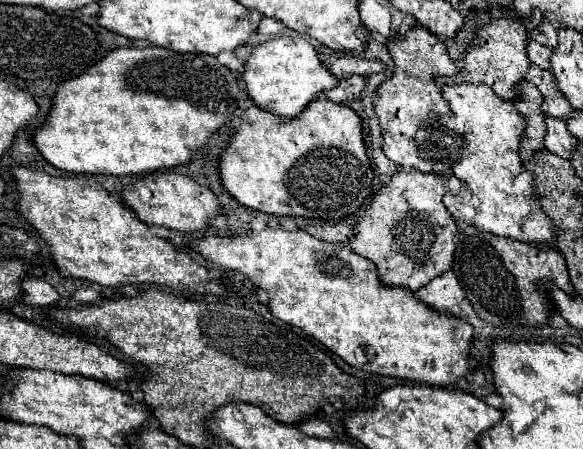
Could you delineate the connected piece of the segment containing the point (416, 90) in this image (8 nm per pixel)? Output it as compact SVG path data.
M420 26L412 28L408 34L404 34L404 38L392 40L388 44L388 50L394 56L396 70L394 70L394 76L378 88L378 98L374 102L374 110L380 118L380 128L382 128L382 136L384 136L384 154L392 162L396 162L398 166L402 166L406 170L414 168L414 170L434 172L434 174L452 174L454 160L458 160L458 156L462 156L464 140L462 140L462 136L458 136L456 132L450 132L448 128L442 128L442 124L440 124L442 116L450 116L450 104L446 104L446 100L442 98L440 86L436 84L436 76L440 76L440 74L454 76L460 68L450 60L448 52L444 48L444 42L436 34L432 34Z

